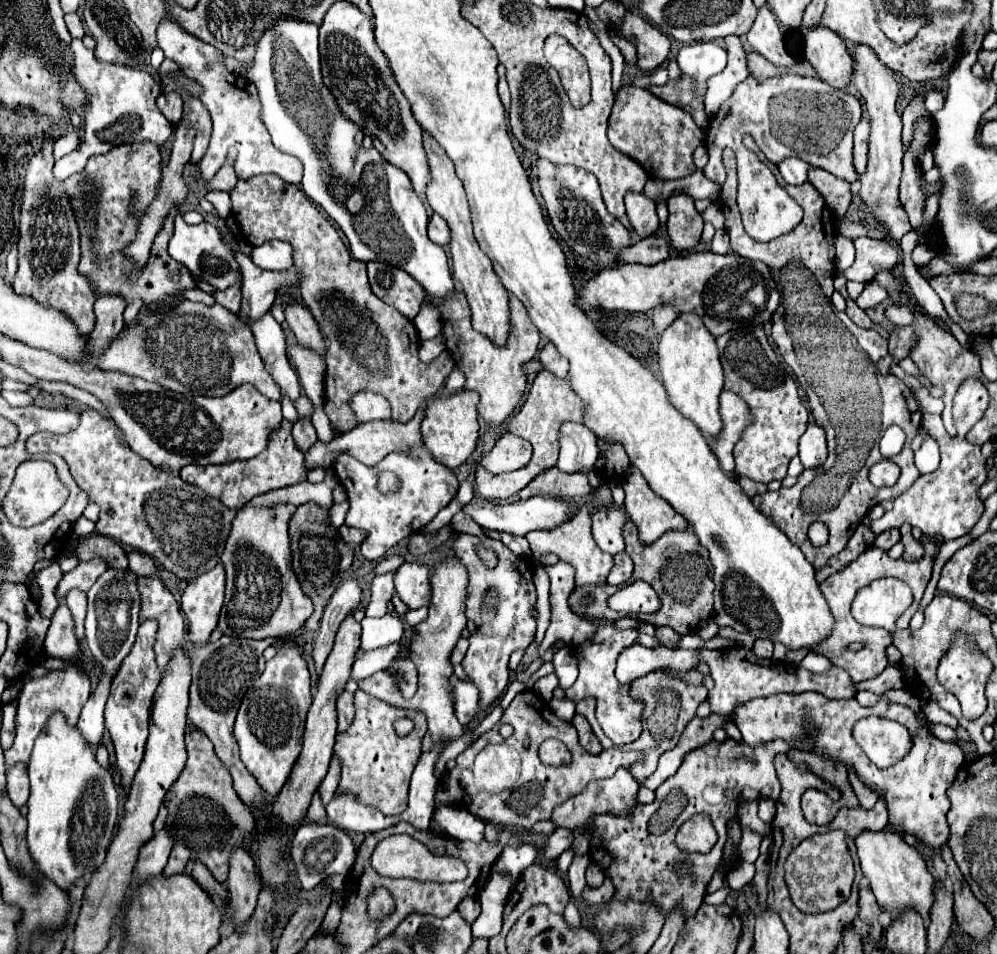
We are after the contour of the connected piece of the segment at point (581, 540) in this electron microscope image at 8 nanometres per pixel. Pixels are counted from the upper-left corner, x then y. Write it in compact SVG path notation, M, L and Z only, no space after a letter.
M580 507L578 513L564 525L552 529L552 531L530 531L526 535L530 549L534 553L534 559L539 567L545 567L541 559L548 553L556 553L560 561L570 563L576 571L576 583L574 587L584 587L584 585L602 585L606 583L606 577L614 565L612 557L604 551L598 549L598 545L592 539L592 523L590 523L590 511L586 507Z

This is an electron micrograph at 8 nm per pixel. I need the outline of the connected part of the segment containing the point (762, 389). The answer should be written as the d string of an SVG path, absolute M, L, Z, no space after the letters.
M762 327L730 331L716 339L724 367L724 389L740 395L750 407L752 421L734 447L736 473L760 483L784 479L790 459L798 453L798 439L806 431L808 411L800 401L794 379L786 373Z

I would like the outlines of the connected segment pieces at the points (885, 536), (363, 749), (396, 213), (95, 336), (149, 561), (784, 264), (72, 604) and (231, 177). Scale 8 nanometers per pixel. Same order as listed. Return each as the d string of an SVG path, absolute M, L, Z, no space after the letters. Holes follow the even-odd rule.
M888 529L888 531L884 531L884 533L880 533L878 537L876 537L876 547L882 547L882 549L890 549L890 547L894 547L896 543L900 541L900 531L898 529Z
M364 691L354 693L356 715L348 731L336 735L334 757L342 763L342 775L336 789L336 797L342 793L352 793L362 805L376 807L384 815L400 815L408 803L408 785L410 775L420 759L420 745L426 735L426 717L420 711L398 709L390 703L384 703ZM398 719L412 719L414 729L408 735L398 735L394 723Z
M282 19L278 25L268 29L258 43L258 51L254 57L254 67L248 73L248 79L258 87L260 103L262 103L262 121L272 137L276 149L294 155L304 165L302 177L302 191L318 203L330 219L334 219L340 229L344 231L350 253L358 261L382 261L404 269L406 273L414 275L418 283L426 289L432 297L446 297L454 291L454 281L448 269L448 257L442 247L430 241L426 227L428 215L424 203L416 197L410 177L388 163L376 149L362 147L362 127L356 127L348 115L342 115L334 95L322 83L322 67L320 67L320 53L318 53L318 27L306 21Z
M102 295L96 299L96 325L94 331L88 335L86 343L88 355L102 355L102 351L106 351L106 345L110 345L120 335L120 331L124 329L124 307L126 301L120 295Z
M138 551L127 553L128 568L139 576L153 577L157 576L158 568L155 565L154 559L149 555L144 555Z
M752 137L744 139L744 145L758 155L758 159L768 165L778 183L798 201L798 205L804 209L804 219L786 235L770 241L770 243L758 243L752 237L746 235L740 219L740 211L737 205L737 172L736 157L732 151L724 151L724 167L726 167L726 183L722 185L720 195L720 209L726 215L726 233L732 241L732 251L740 257L748 259L760 259L768 265L772 279L782 293L782 301L778 309L772 315L772 339L778 345L780 353L786 357L788 365L798 371L802 369L802 355L820 355L820 371L802 371L806 381L818 391L820 401L828 413L828 419L836 431L832 451L826 459L826 463L818 469L804 469L798 477L798 483L790 489L782 487L776 491L766 491L764 495L758 495L752 499L754 507L760 509L780 531L788 535L788 539L802 549L810 565L818 571L822 569L830 557L838 555L850 535L854 533L854 527L860 525L860 521L868 515L868 511L882 503L882 501L894 501L902 491L906 491L918 477L920 471L914 465L914 451L910 449L910 443L914 435L920 429L920 411L912 411L908 405L908 397L914 397L914 393L904 385L902 379L888 375L882 377L876 371L876 361L882 355L888 355L886 339L876 331L866 331L850 321L846 313L840 313L832 301L830 295L834 291L832 279L834 279L834 233L836 233L836 217L826 215L828 207L822 199L822 195L806 181L802 185L788 185L782 175L778 173L778 167L766 159L762 151L756 149L756 143ZM898 425L906 433L906 449L900 451L892 461L902 469L900 479L894 487L874 487L868 479L868 471L872 465L882 461L882 453L878 449L878 441L882 433L890 427ZM814 521L826 523L830 531L830 539L824 547L812 547L812 543L806 537L808 527Z
M70 591L66 597L66 605L74 619L74 635L84 639L84 617L86 617L86 593L84 591Z
M226 161L226 165L216 173L216 177L210 181L210 187L214 189L214 191L226 191L226 193L230 193L234 187L236 187L236 181L238 181L238 177L236 177L236 173L234 171L228 171L228 161Z

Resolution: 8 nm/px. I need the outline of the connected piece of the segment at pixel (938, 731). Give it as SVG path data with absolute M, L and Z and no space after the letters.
M928 721L930 731L939 739L943 741L956 741L956 731L946 725L932 724Z

